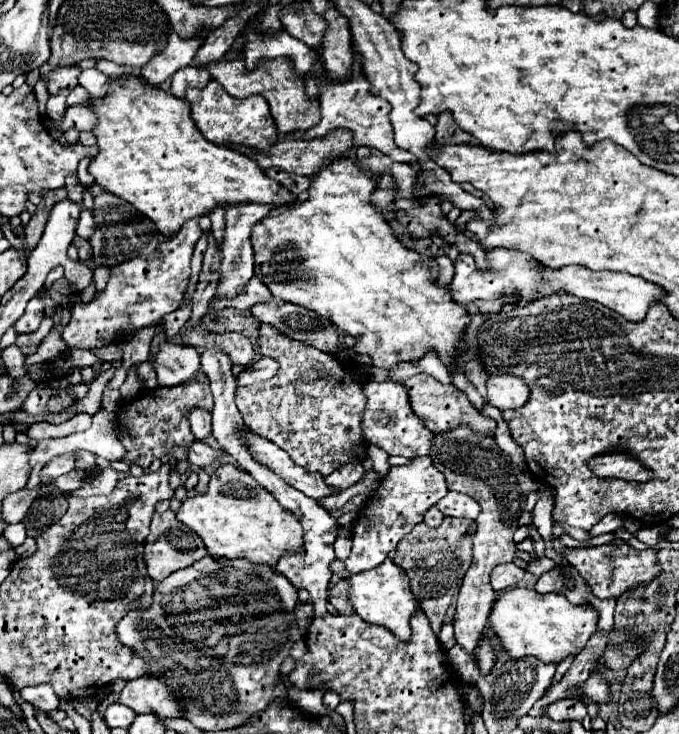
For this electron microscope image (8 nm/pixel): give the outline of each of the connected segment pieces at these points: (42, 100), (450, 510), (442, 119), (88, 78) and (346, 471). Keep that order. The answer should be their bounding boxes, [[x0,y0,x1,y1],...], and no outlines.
[[34,79,50,117],[436,491,480,519],[436,113,472,145],[82,69,110,99],[326,463,364,491]]

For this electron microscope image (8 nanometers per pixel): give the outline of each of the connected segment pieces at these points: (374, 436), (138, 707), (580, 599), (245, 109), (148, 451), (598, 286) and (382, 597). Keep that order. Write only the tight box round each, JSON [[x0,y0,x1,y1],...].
[[362,381,434,459],[120,675,184,717],[536,565,590,605],[190,81,278,149],[118,371,214,475],[450,249,662,321],[348,559,420,641]]

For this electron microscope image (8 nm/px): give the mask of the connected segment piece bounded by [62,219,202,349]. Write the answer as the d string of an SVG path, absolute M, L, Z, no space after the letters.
M190 219L178 235L160 243L154 253L148 257L134 257L118 267L110 269L108 287L94 297L90 303L80 303L80 299L72 305L72 321L64 327L62 337L68 347L78 349L94 349L108 345L116 335L138 331L142 327L152 325L162 319L166 313L172 313L180 307L184 293L190 283L190 259L194 253L194 245L202 237L202 229L196 219Z

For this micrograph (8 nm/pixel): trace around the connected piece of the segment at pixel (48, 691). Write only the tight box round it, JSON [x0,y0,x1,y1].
[22,685,60,711]

